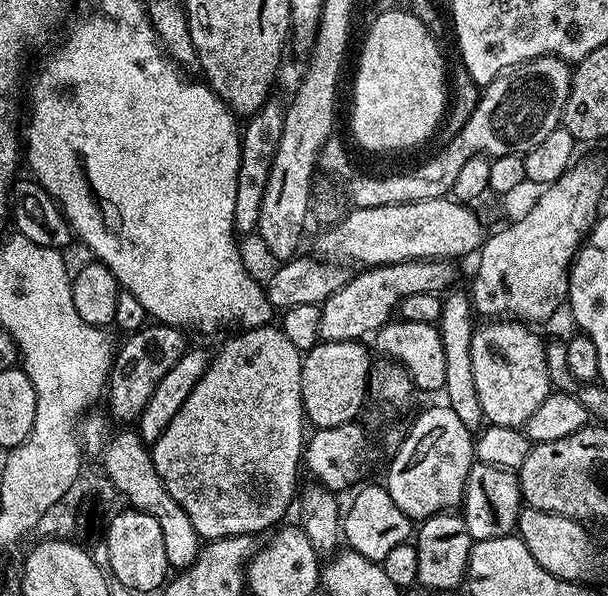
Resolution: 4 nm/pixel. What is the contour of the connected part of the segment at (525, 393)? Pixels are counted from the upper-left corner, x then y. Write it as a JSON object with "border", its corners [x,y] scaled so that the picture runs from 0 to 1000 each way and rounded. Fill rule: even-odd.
{"border":[[[814,534],[806,540],[794,540],[786,545],[775,569],[775,599],[778,601],[778,641],[785,646],[785,668],[791,668],[791,688],[794,701],[801,711],[816,711],[817,715],[837,715],[839,718],[860,718],[865,713],[870,695],[877,695],[877,688],[883,688],[883,681],[890,681],[890,674],[896,674],[896,668],[910,656],[910,646],[903,634],[903,621],[900,619],[900,579],[895,565],[887,565],[878,549],[868,547],[865,542],[855,540],[845,534]]]}

